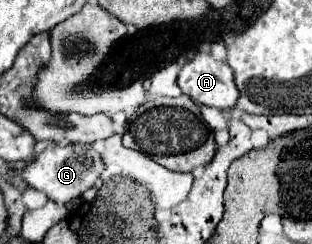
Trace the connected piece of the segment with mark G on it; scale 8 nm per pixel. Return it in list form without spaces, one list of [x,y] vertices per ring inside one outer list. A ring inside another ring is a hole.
[[[54,145],[48,147],[46,151],[42,151],[26,169],[24,169],[24,179],[30,187],[42,191],[48,195],[50,201],[64,205],[70,199],[80,197],[86,189],[94,187],[100,173],[104,171],[104,161],[100,157],[100,153],[96,153],[92,147],[88,145]]]

